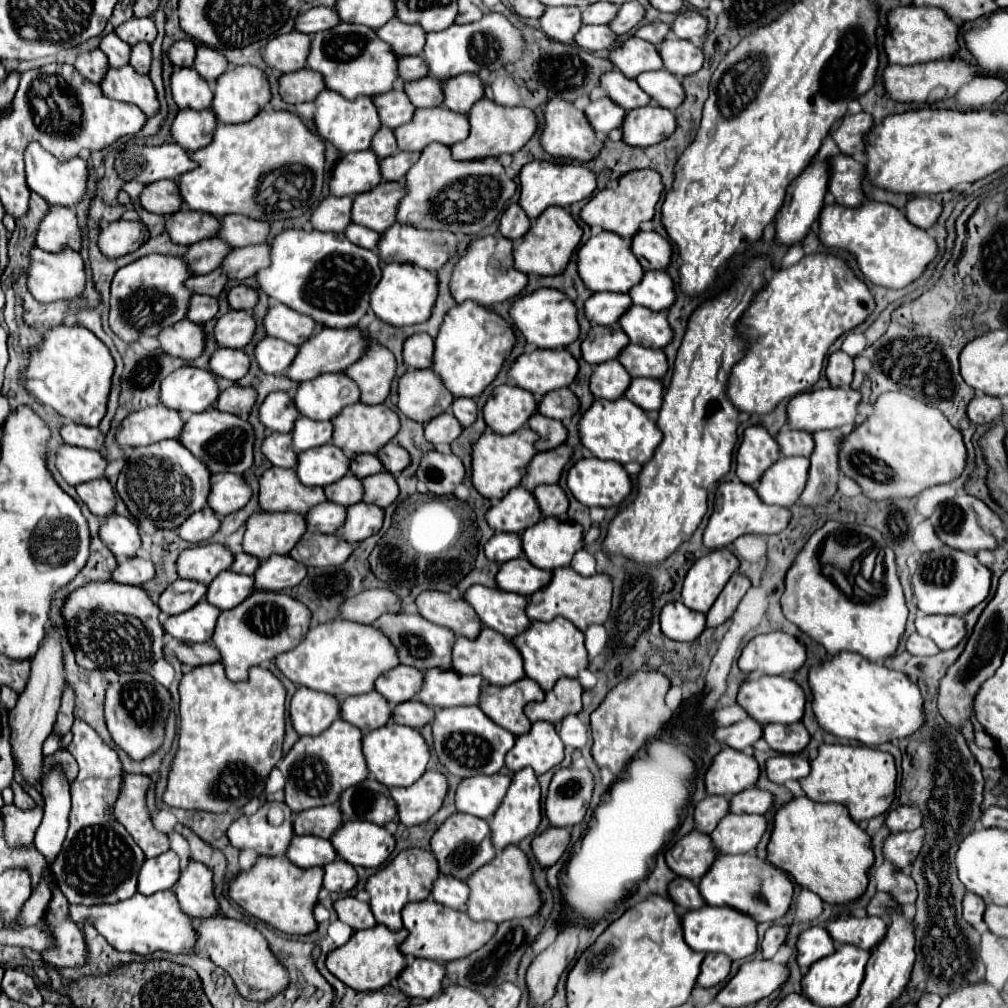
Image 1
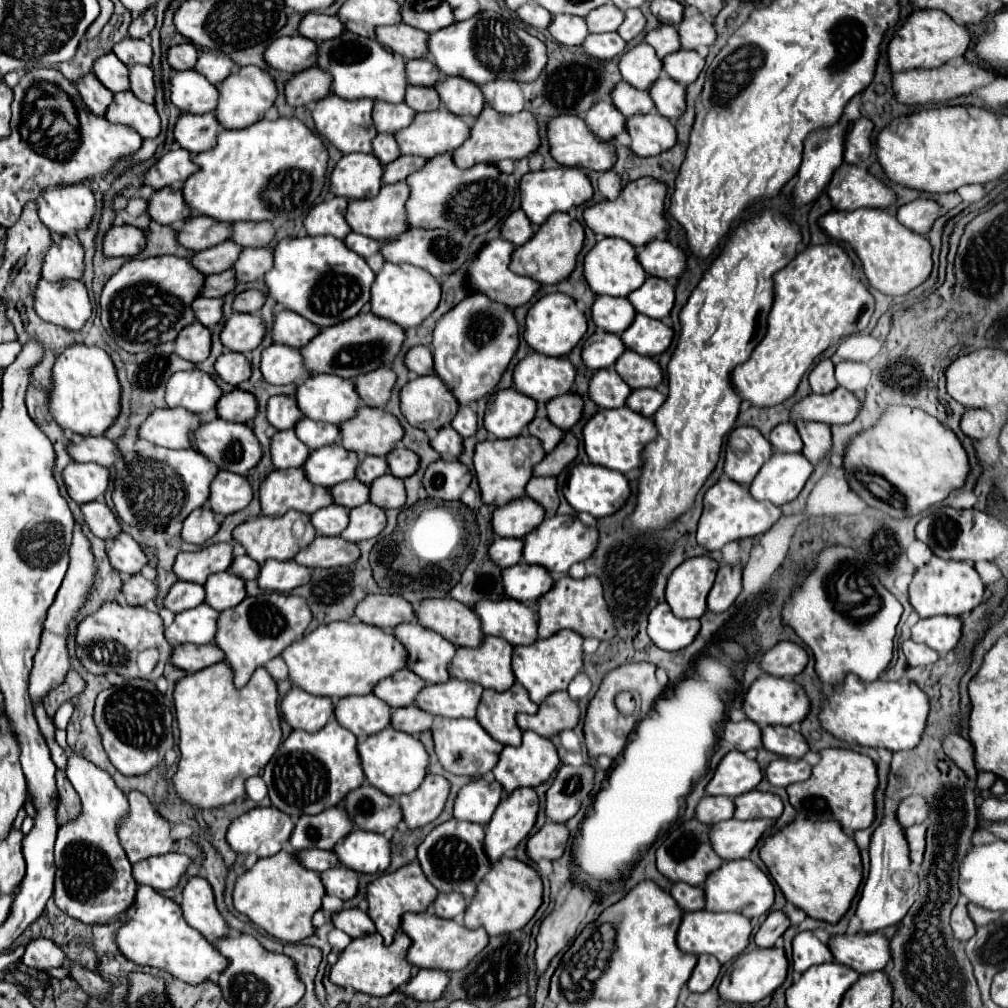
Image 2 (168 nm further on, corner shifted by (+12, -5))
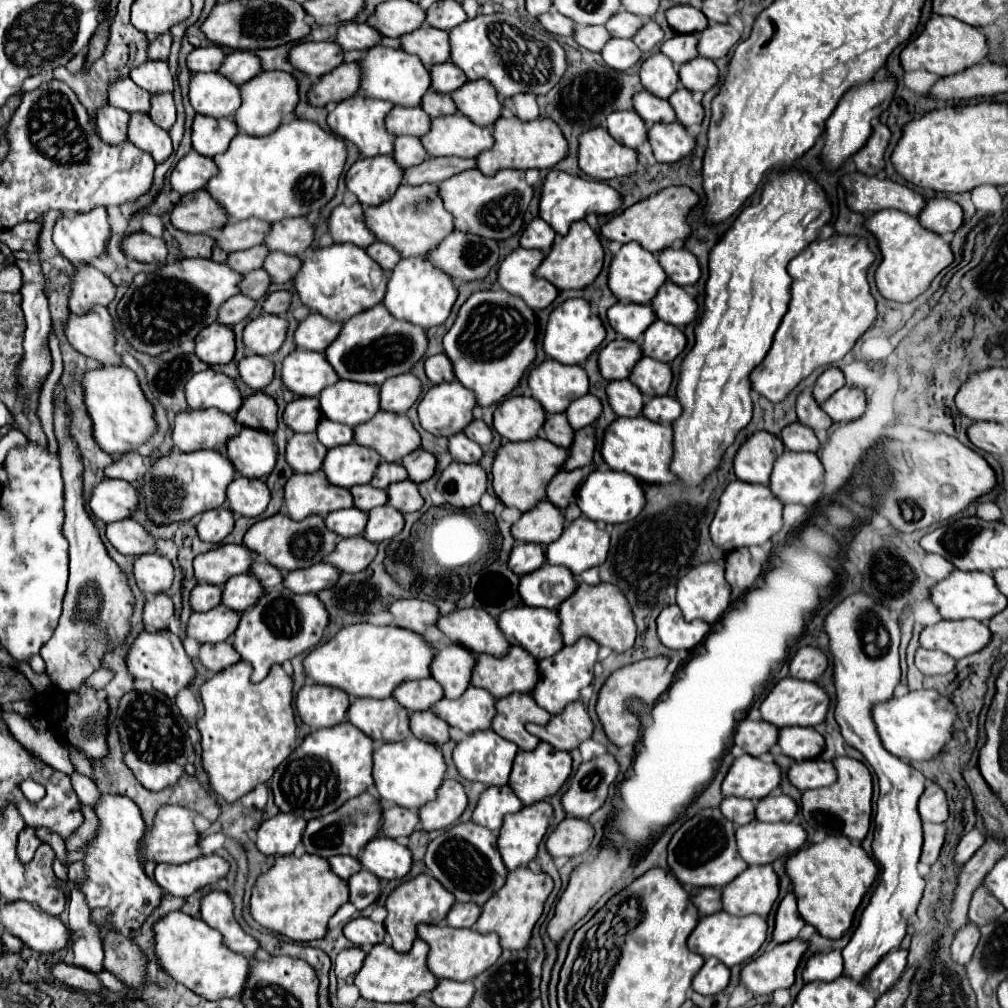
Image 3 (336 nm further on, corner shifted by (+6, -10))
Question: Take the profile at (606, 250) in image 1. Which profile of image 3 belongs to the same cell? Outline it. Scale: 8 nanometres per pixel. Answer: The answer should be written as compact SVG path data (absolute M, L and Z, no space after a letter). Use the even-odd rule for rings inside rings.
M628 242L614 254L608 270L608 288L618 300L650 304L666 274L656 256L636 242Z

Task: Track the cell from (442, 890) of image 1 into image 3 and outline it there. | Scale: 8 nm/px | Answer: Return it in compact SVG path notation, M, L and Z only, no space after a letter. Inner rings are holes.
M456 902L448 916L446 916L446 926L450 928L472 928L474 922L478 920L482 908L472 902Z

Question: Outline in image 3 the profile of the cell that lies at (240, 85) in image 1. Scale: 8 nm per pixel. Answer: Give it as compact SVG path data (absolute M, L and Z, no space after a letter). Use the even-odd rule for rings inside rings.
M260 72L254 78L250 78L242 88L242 106L234 114L234 122L238 128L252 136L266 136L272 134L276 126L280 126L280 120L284 114L292 112L298 104L298 84L296 80L286 72Z

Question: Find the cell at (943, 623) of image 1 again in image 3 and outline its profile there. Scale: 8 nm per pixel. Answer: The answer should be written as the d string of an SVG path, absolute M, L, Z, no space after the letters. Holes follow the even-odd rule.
M940 620L920 632L920 646L926 650L942 650L956 660L982 650L990 640L992 632L980 620Z

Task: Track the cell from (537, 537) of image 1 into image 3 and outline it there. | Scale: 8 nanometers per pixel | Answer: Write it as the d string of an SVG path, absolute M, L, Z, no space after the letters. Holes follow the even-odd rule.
M580 516L564 528L556 542L546 546L546 562L562 564L578 576L584 570L604 564L608 546L610 536L606 530L598 528L596 522Z

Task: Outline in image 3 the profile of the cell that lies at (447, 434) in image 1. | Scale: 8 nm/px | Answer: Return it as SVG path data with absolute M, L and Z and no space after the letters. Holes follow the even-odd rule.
M462 432L454 434L448 438L448 452L456 462L478 462L482 458L482 448L472 442L470 438L466 438Z

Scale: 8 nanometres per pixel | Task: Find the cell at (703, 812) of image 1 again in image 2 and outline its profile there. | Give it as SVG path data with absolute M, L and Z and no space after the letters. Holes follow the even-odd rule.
M702 797L696 809L696 819L702 823L718 823L726 821L734 815L734 801L730 797Z

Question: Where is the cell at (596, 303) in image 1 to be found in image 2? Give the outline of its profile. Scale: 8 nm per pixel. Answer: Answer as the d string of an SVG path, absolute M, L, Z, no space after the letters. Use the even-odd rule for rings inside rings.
M596 297L592 305L592 319L594 323L608 331L608 333L622 333L630 323L634 321L634 305L628 303L628 299L606 299Z

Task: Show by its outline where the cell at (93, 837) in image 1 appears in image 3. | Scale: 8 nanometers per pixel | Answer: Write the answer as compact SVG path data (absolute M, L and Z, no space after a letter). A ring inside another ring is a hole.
M100 794L94 812L100 824L96 836L82 848L86 878L78 884L78 890L86 896L90 910L108 910L108 924L116 932L138 930L162 898L160 886L144 874L144 866L138 858L138 842L146 832L144 820L138 806L128 796L118 794Z

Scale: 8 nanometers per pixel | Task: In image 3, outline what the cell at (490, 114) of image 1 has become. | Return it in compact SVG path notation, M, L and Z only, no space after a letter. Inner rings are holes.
M500 116L494 122L492 130L494 130L492 132L494 146L476 156L476 168L482 174L492 174L492 172L502 170L502 168L550 170L568 152L568 144L566 144L560 128L556 128L556 122L550 118L536 118L530 122L522 122L516 116Z

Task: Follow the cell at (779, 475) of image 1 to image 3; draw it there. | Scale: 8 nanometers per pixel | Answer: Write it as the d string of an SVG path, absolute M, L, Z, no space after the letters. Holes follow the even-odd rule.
M786 450L774 464L770 490L782 504L812 504L824 488L824 466L814 452Z

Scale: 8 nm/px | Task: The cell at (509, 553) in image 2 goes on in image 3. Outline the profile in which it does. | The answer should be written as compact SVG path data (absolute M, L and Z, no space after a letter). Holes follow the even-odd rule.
M526 542L514 544L510 552L510 560L508 560L508 568L512 568L512 572L522 576L540 568L542 564L544 564L544 552L538 544Z

